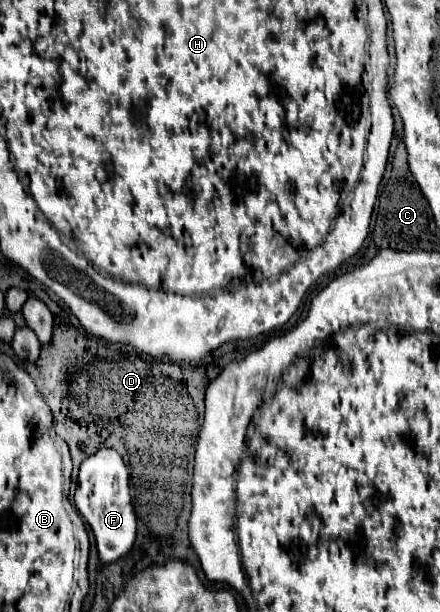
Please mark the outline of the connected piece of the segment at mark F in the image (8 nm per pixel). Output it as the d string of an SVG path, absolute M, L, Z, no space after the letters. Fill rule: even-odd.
M98 449L92 457L88 457L80 465L78 475L78 487L74 495L76 509L80 515L88 521L92 527L92 533L96 537L98 555L104 563L112 563L120 557L124 557L136 539L136 515L132 507L130 497L130 481L128 481L128 469L122 461L122 457L114 449Z

